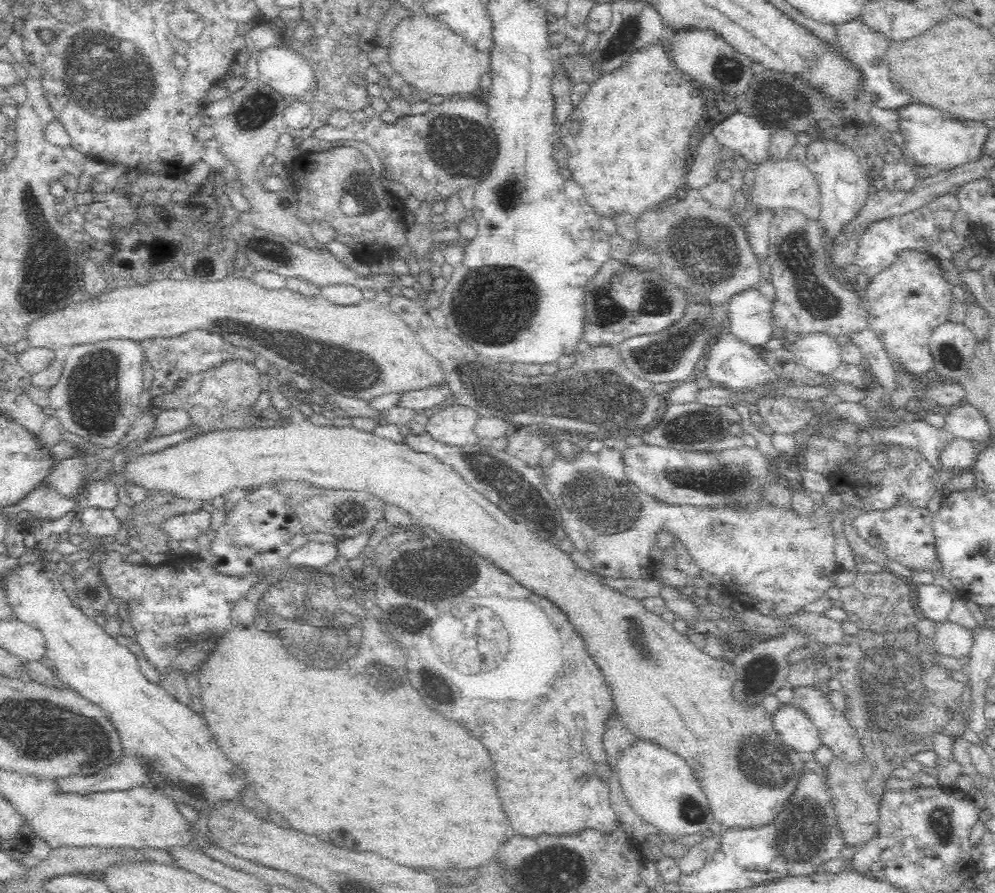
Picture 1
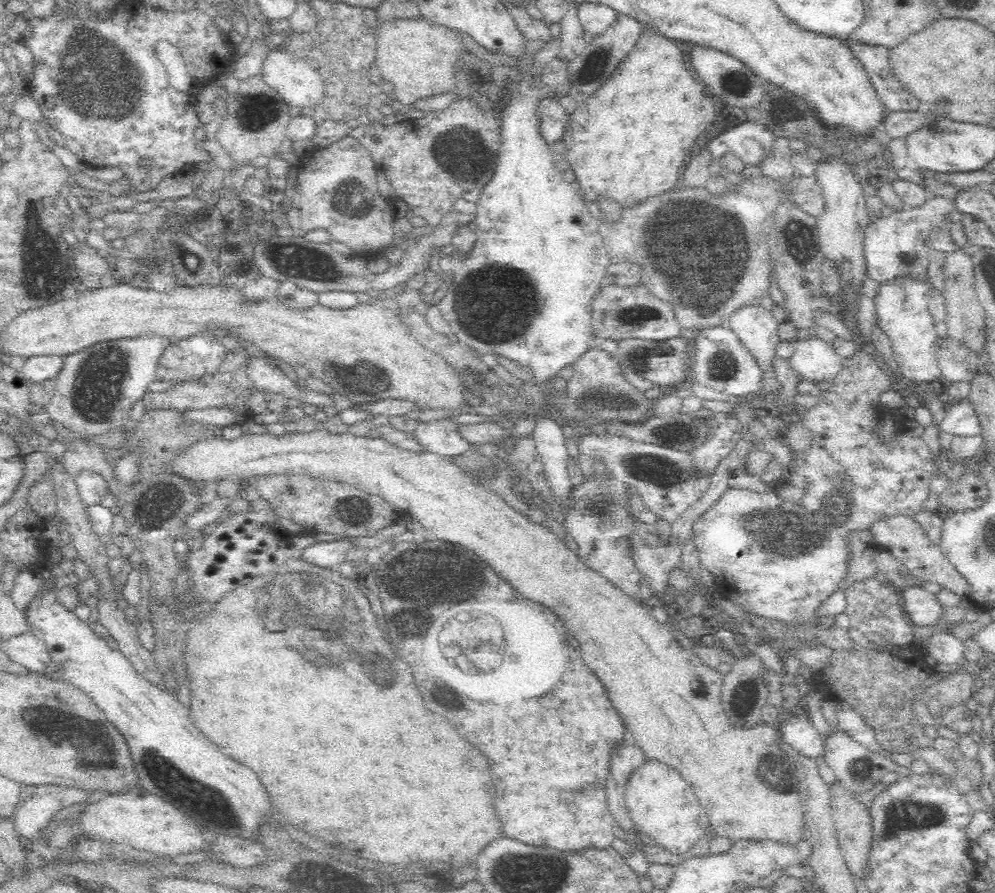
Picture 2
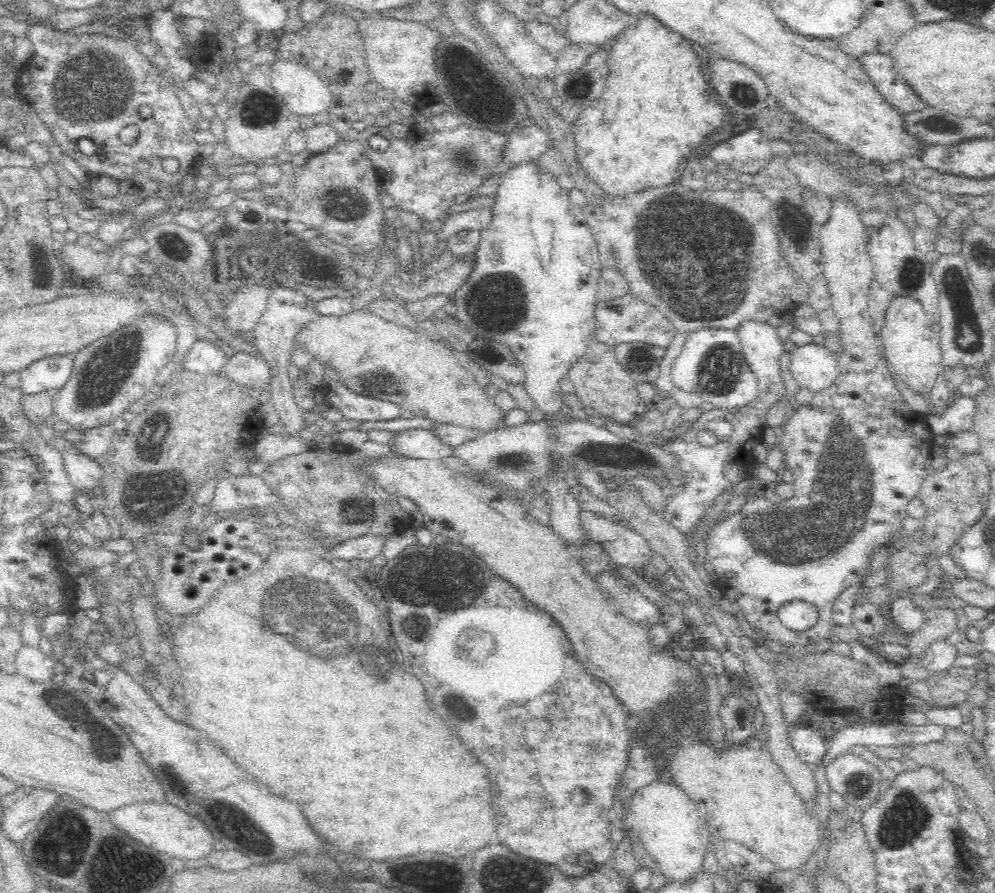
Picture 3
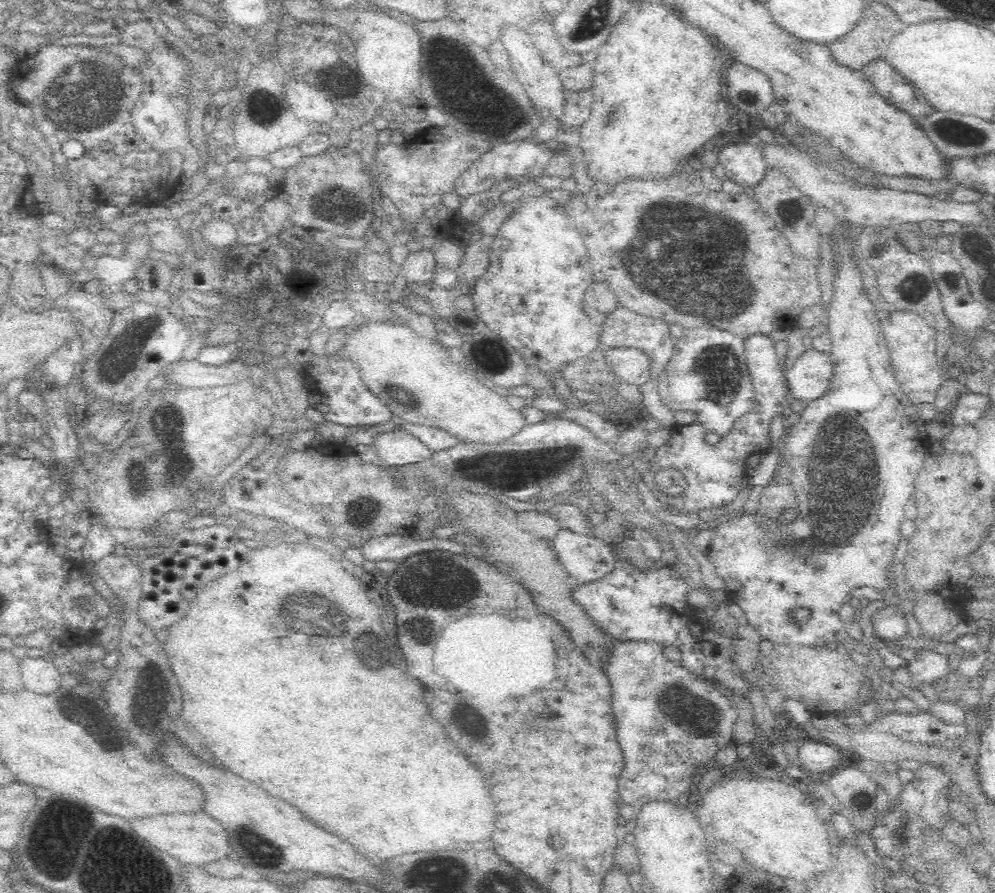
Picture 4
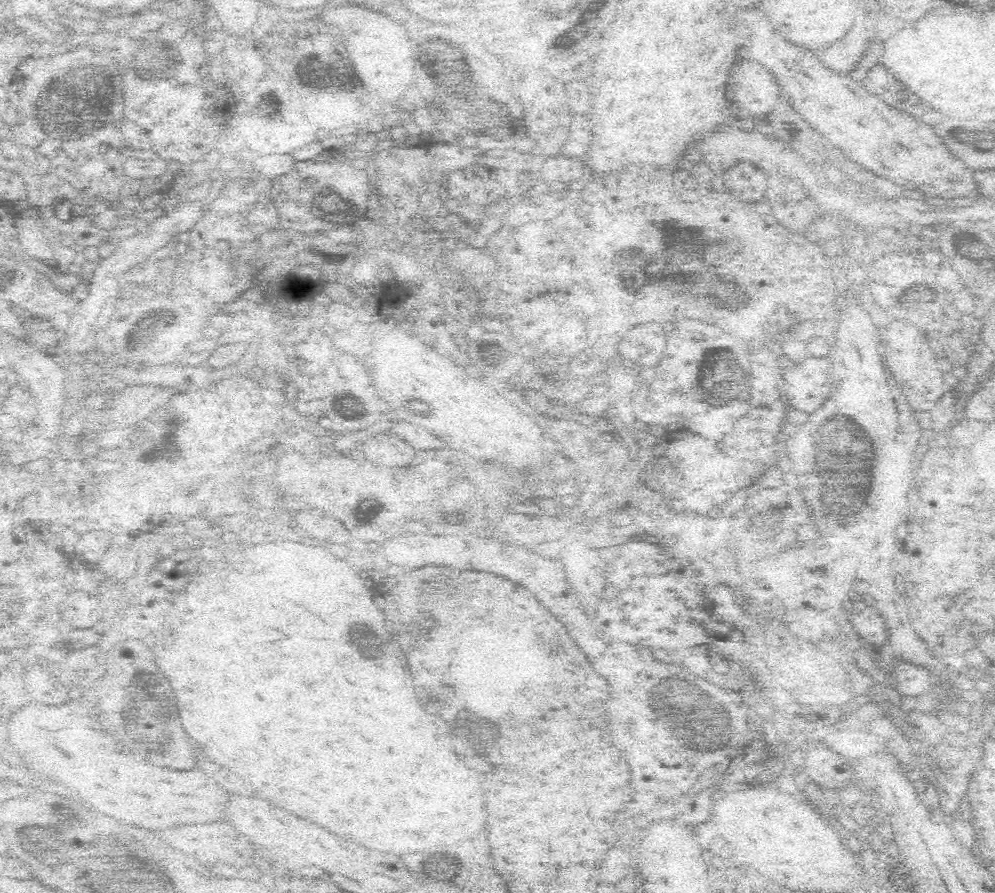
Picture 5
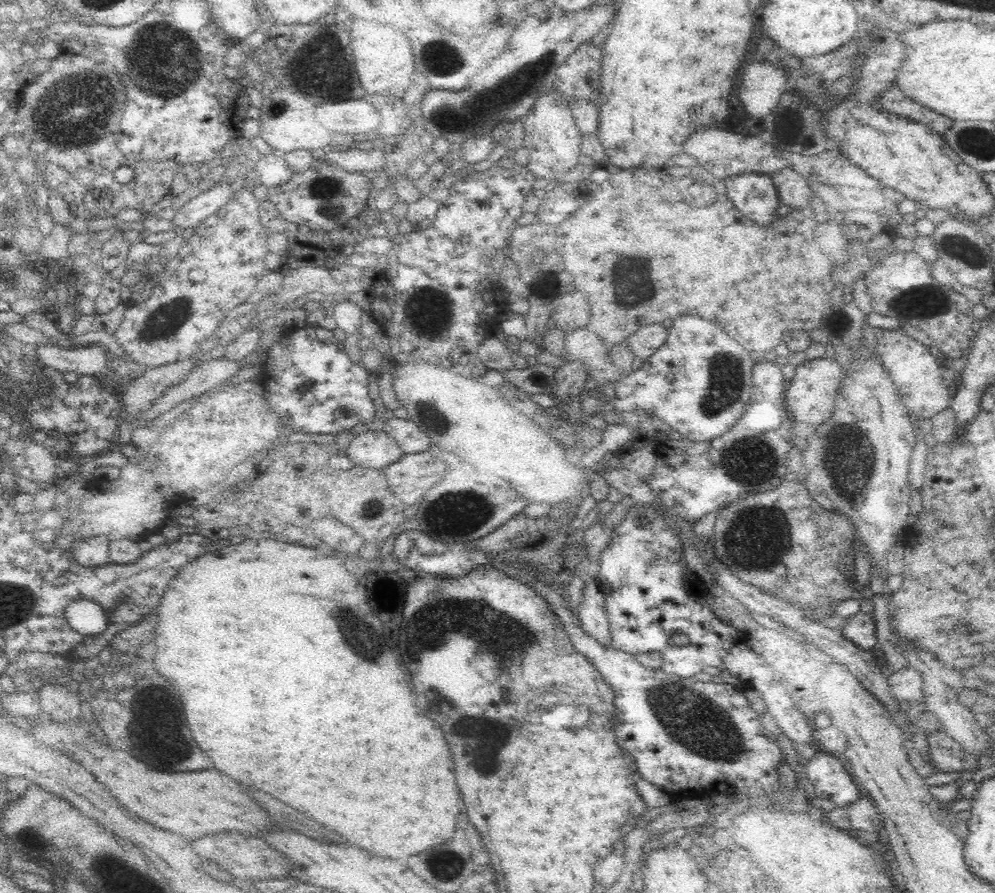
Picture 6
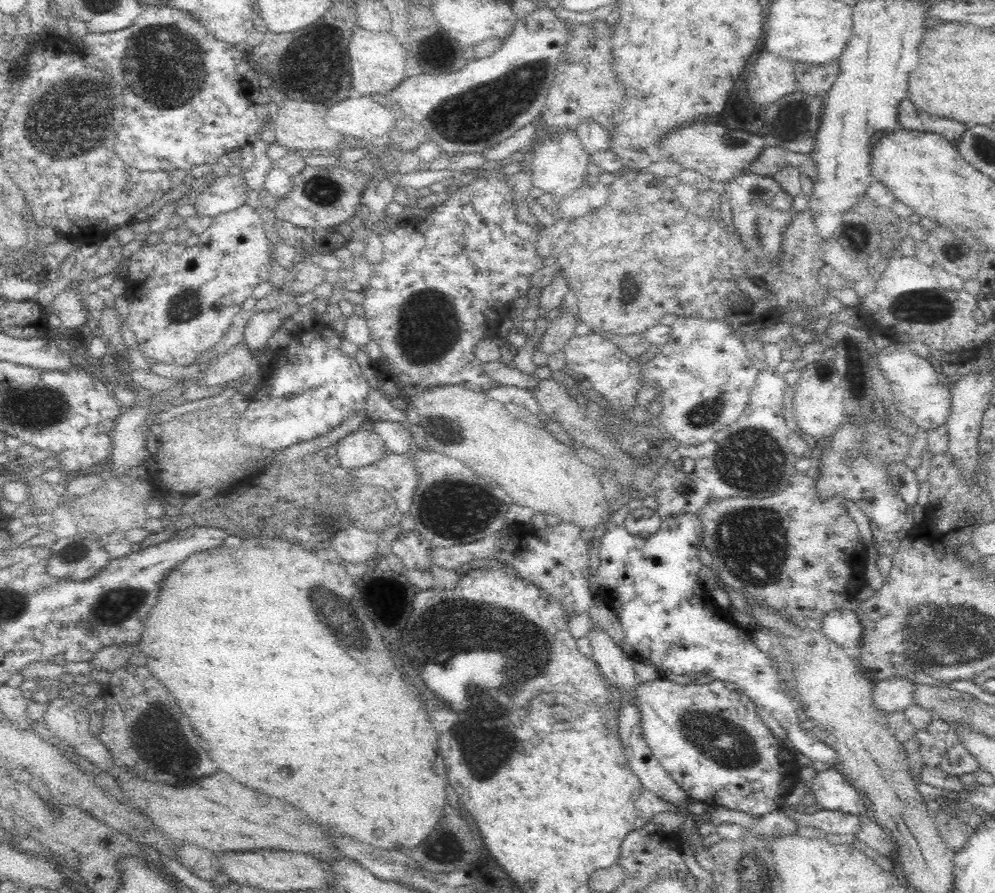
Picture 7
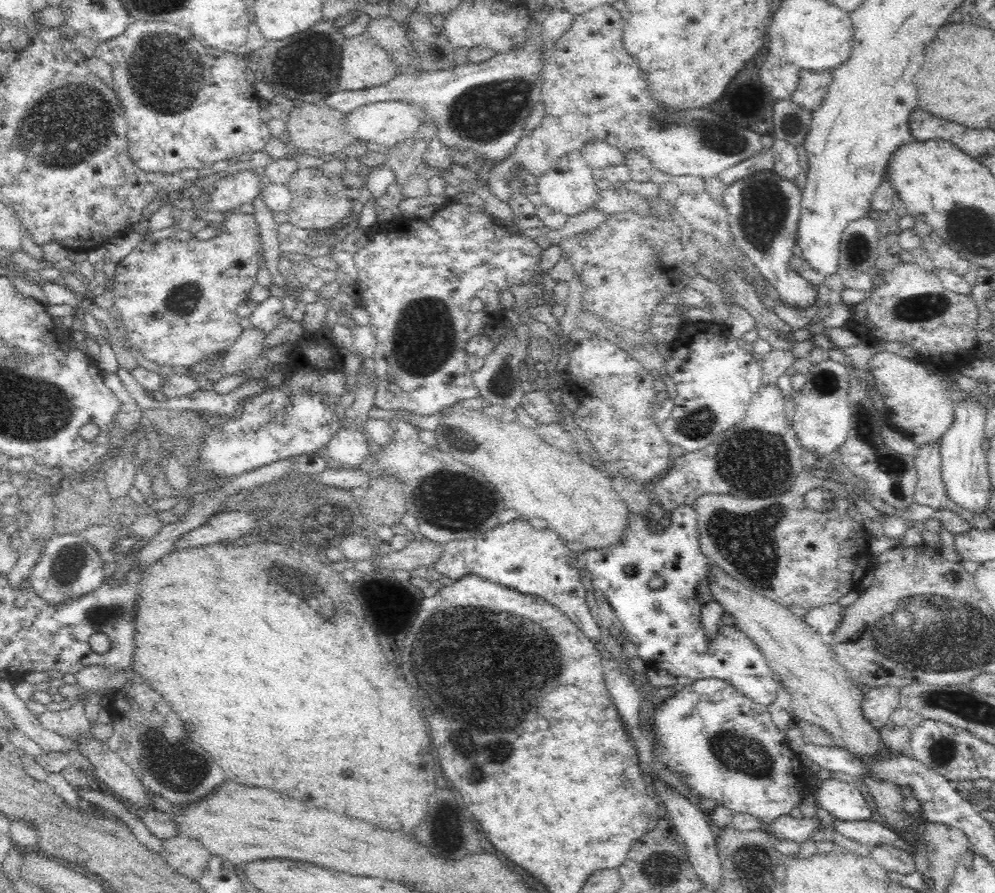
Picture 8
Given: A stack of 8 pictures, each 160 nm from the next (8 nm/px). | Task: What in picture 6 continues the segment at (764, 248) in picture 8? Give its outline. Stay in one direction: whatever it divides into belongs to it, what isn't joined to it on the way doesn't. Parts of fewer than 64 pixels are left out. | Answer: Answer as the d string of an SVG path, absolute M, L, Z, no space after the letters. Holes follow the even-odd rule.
M740 174L729 177L724 184L734 206L753 224L770 226L784 211L770 175Z

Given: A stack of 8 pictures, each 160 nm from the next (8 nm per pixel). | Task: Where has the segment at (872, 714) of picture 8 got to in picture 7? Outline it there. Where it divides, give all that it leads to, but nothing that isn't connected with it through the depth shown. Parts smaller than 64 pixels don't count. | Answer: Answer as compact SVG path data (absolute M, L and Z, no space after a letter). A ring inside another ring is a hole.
M892 676L882 681L874 682L874 705L890 715L894 712L904 711L916 705L914 692L917 682L910 678Z

